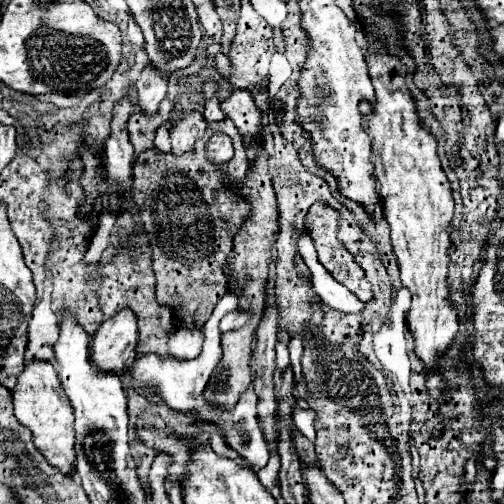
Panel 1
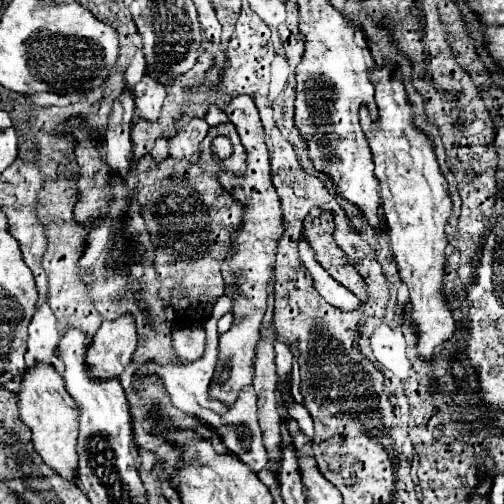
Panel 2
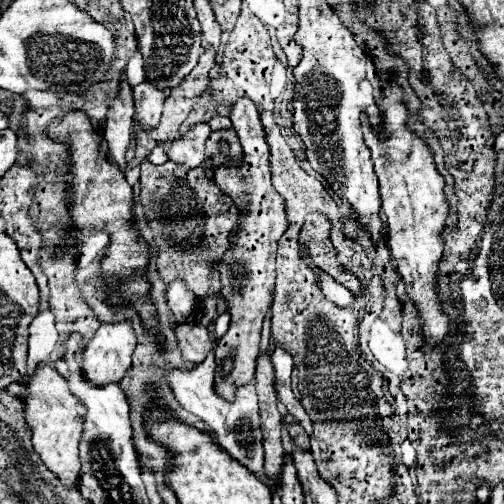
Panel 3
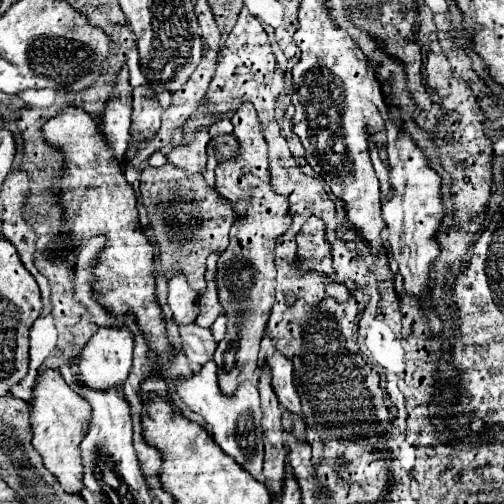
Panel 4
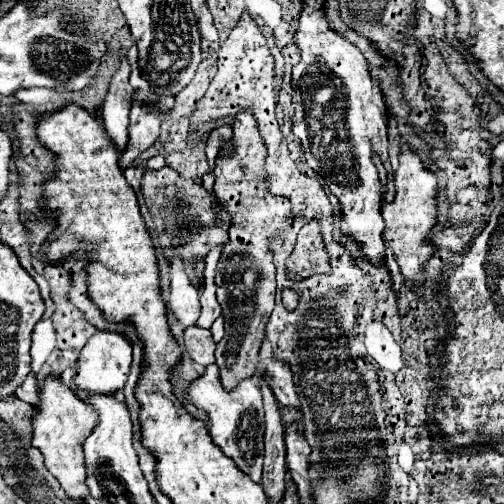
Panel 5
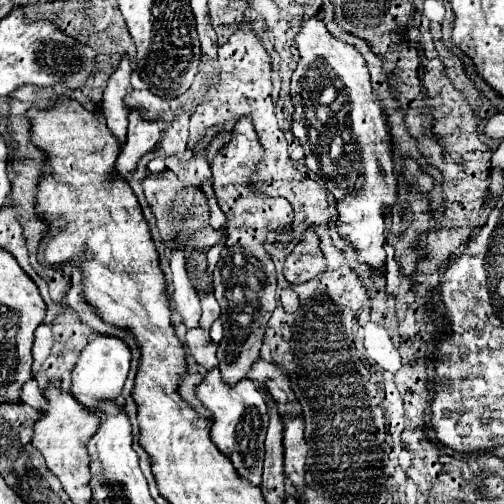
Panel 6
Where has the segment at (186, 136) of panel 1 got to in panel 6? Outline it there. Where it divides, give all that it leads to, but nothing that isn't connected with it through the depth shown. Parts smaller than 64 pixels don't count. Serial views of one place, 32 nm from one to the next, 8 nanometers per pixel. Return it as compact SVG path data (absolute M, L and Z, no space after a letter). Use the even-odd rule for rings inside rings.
M196 154L188 162L178 160L176 156L164 158L164 162L166 162L166 168L170 168L190 188L202 188L206 180L212 180L208 162L206 162L206 158L202 154Z

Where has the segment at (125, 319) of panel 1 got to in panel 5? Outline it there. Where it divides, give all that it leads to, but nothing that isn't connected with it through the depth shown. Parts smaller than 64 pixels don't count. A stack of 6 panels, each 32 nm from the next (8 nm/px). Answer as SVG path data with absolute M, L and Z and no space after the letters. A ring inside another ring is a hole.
M96 332L88 344L82 348L78 364L76 364L76 374L74 374L74 392L80 400L90 402L94 394L116 394L118 390L124 388L128 372L130 372L130 362L132 362L132 346L130 342L116 334L116 332Z

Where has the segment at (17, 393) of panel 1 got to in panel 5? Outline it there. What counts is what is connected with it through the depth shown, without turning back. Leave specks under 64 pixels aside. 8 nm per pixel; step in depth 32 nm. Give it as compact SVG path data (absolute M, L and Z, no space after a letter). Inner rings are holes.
M48 376L40 386L40 406L36 408L36 418L32 420L34 436L32 446L38 448L46 460L46 468L58 478L62 490L78 502L84 502L90 494L88 486L84 484L86 474L86 460L84 460L84 440L96 428L96 412L90 404L82 402L64 382L56 376Z

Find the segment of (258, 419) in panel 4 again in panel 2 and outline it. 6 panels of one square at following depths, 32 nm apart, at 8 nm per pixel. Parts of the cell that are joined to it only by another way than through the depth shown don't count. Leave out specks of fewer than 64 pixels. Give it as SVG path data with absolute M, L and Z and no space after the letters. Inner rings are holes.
M222 296L218 298L216 306L214 306L214 312L212 312L212 318L206 320L204 328L208 332L208 352L204 352L204 356L196 362L190 362L190 364L166 364L166 366L160 366L156 362L148 362L144 366L146 372L154 372L158 374L162 380L164 380L164 386L172 398L172 402L188 412L188 414L194 414L198 416L204 424L208 424L222 440L222 444L226 446L226 450L230 454L234 454L240 462L248 464L252 472L260 472L268 458L266 458L266 452L264 452L264 444L262 444L262 432L260 432L260 426L258 426L258 416L256 416L256 392L252 386L246 386L240 390L238 394L238 400L228 406L216 398L212 398L208 394L208 386L210 386L210 380L212 380L212 374L214 374L214 366L216 366L216 352L218 352L218 330L216 330L216 322L222 314L230 312L232 310L232 300L228 296Z

